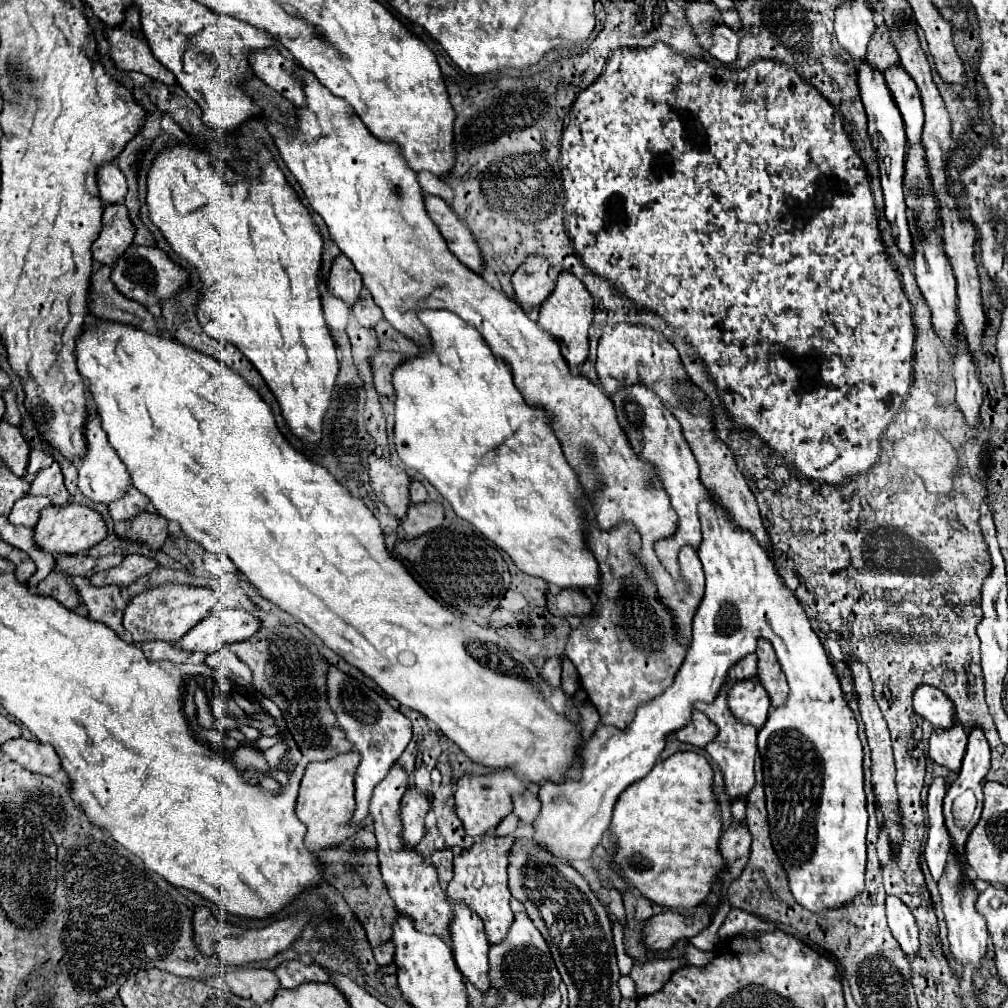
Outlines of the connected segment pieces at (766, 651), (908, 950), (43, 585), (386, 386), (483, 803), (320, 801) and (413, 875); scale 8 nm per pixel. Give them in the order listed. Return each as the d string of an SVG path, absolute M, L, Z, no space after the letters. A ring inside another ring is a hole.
M759 640L755 654L759 658L757 678L767 688L773 708L779 708L779 706L783 706L787 702L789 686L787 686L787 678L785 678L781 666L779 666L779 662L777 662L775 650L771 648L771 644L767 640Z
M887 896L887 920L903 952L907 956L915 956L919 952L919 928L911 910L895 896Z
M55 570L45 580L41 580L37 584L37 592L57 598L69 610L77 608L79 602L81 602L79 600L79 592L77 592L77 588L73 588L69 578L65 574L61 574L61 572L55 572Z
M377 352L371 360L371 366L373 366L373 372L375 372L375 388L379 394L383 396L389 396L393 398L395 394L395 388L391 384L391 376L393 376L393 370L403 364L407 358L405 354L401 352Z
M499 770L485 776L477 776L477 774L461 776L457 782L457 792L455 792L455 812L459 820L463 822L465 832L473 838L493 832L497 824L513 810L511 794L523 792L523 790L525 790L525 784L511 770L503 770L503 772Z
M347 752L343 756L335 756L325 762L311 762L301 780L299 798L297 798L297 818L307 826L305 846L315 854L323 848L337 846L339 842L355 836L355 828L351 828L351 814L355 804L355 786L353 776L359 766L359 752Z
M399 762L391 766L391 772L375 786L375 792L371 796L369 812L373 816L373 828L377 838L377 854L379 854L379 868L383 882L387 886L387 892L391 900L397 906L397 912L411 918L415 924L415 930L435 936L449 934L449 924L453 920L453 908L447 900L445 890L439 884L439 876L433 864L425 864L423 856L415 852L415 848L405 846L401 838L401 820L399 820L399 800L403 798L407 790L407 774L403 768L399 768Z

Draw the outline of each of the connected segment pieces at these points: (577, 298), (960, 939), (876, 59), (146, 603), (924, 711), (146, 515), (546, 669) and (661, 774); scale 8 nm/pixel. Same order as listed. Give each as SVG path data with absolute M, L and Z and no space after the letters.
M571 272L559 274L555 290L541 304L537 322L543 330L547 330L549 334L559 338L561 352L571 368L579 368L585 362L585 358L589 354L589 326L593 322L593 300L579 278L571 276Z
M947 858L947 868L943 870L943 876L939 878L939 892L941 892L941 900L943 900L943 912L945 912L945 920L947 920L947 928L949 928L949 942L951 942L951 954L955 956L957 962L965 964L973 964L975 968L979 968L981 960L985 958L987 952L987 944L989 944L989 932L987 932L987 922L985 918L977 912L975 902L977 902L977 886L975 882L971 882L971 888L963 888L963 884L959 884L959 880L963 880L963 874L959 874L959 866L955 866L955 858Z
M875 28L875 36L871 36L871 44L867 46L867 62L881 72L887 66L899 62L899 54L893 46L889 28Z
M159 584L151 586L143 594L137 594L125 608L123 626L131 632L135 644L143 644L147 640L167 640L171 644L179 642L199 620L203 620L209 610L217 604L217 596L213 590L203 586L187 586L187 584Z
M919 686L913 694L913 706L919 716L935 726L935 730L951 728L951 724L955 724L957 720L953 702L939 688L933 686Z
M139 512L135 520L121 520L115 524L119 538L139 540L153 550L159 550L167 540L167 522L155 512Z
M547 658L545 666L543 666L543 676L549 684L561 686L561 662L559 662L559 658Z
M677 752L653 766L647 778L633 782L617 800L611 830L617 834L617 854L613 862L637 892L667 910L691 910L703 904L725 860L719 852L721 808L713 792L713 768L697 752Z

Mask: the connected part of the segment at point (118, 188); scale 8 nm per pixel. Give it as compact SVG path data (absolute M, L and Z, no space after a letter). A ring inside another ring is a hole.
M105 164L99 170L99 192L103 202L113 204L113 202L121 202L127 194L127 182L121 174L121 170L117 168L117 164Z

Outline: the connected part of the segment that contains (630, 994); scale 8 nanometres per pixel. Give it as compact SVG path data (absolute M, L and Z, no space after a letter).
M621 976L621 978L619 978L619 990L621 990L621 996L623 996L623 998L637 998L633 980L631 980L629 976Z

